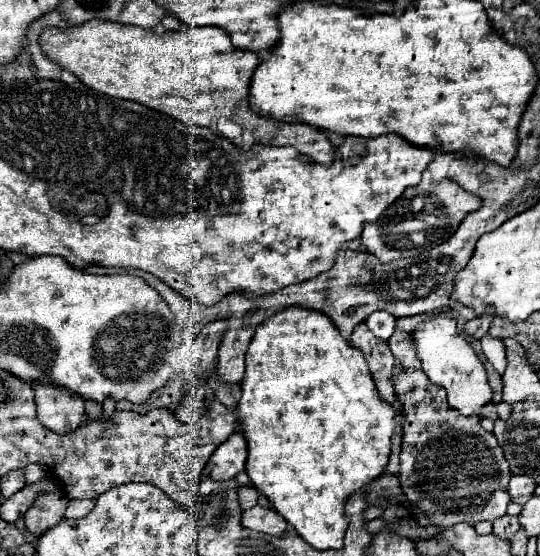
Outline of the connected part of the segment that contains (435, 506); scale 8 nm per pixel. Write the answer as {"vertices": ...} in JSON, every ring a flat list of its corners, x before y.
{"vertices":[[423,370,395,372,393,384,405,418,399,482,407,500,437,528,459,522,475,526,481,520,501,518,511,502,507,492,511,472,497,438,481,428,479,416,459,416,447,404,443,388,433,384]]}

